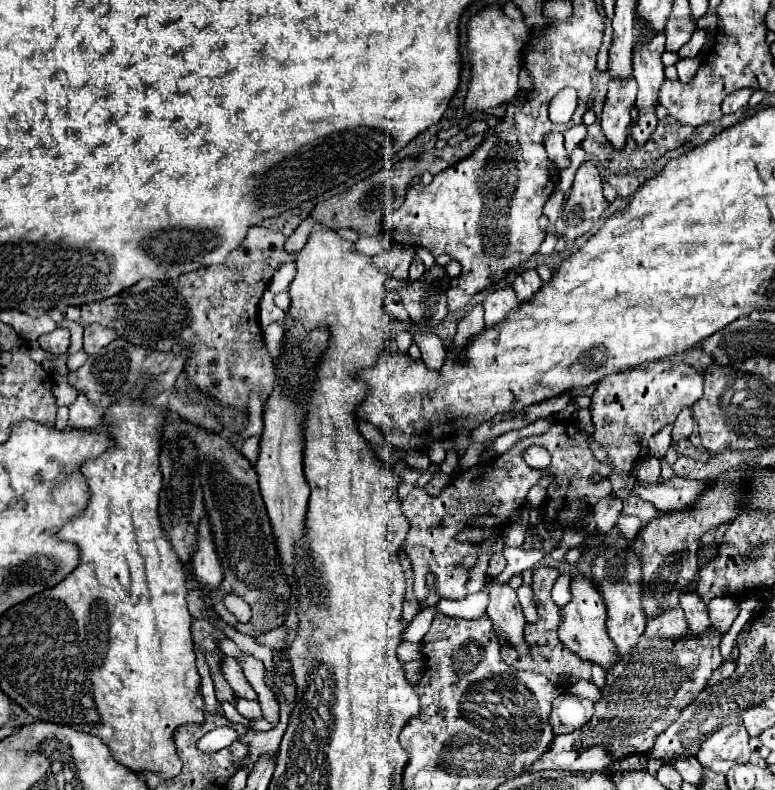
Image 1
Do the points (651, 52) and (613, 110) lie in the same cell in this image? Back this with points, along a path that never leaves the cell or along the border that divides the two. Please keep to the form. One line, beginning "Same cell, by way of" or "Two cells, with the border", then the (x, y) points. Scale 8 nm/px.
Two cells, with the border (632, 77), (634, 77), (636, 83), (638, 84), (636, 106)

